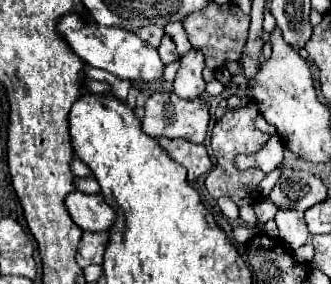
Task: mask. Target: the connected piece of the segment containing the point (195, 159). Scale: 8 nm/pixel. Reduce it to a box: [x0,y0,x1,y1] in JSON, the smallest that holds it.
[157,137,211,181]

